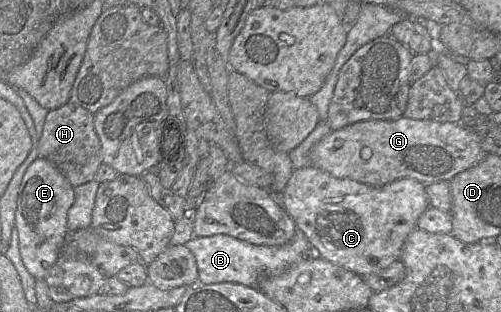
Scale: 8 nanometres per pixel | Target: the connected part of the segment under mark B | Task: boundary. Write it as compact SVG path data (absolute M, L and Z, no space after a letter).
M298 228L294 238L281 246L255 245L226 234L194 236L185 246L195 256L200 284L230 282L255 288L259 288L263 278L278 276L314 253L307 237Z

